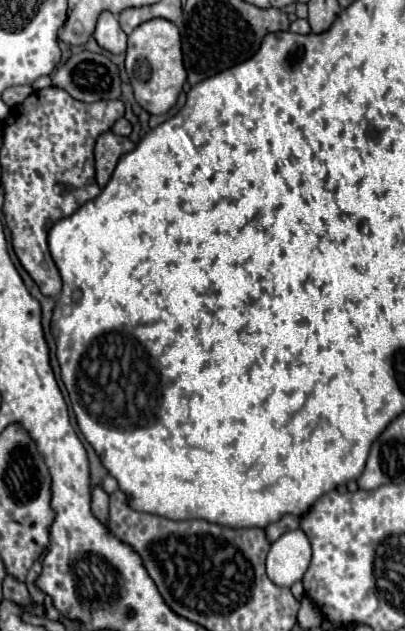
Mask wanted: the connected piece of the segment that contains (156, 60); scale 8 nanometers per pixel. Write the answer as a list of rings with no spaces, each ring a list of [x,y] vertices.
[[[151,19],[141,23],[129,35],[125,69],[135,91],[137,103],[151,115],[165,115],[175,105],[187,79],[181,53],[181,37],[175,23],[167,19]]]

